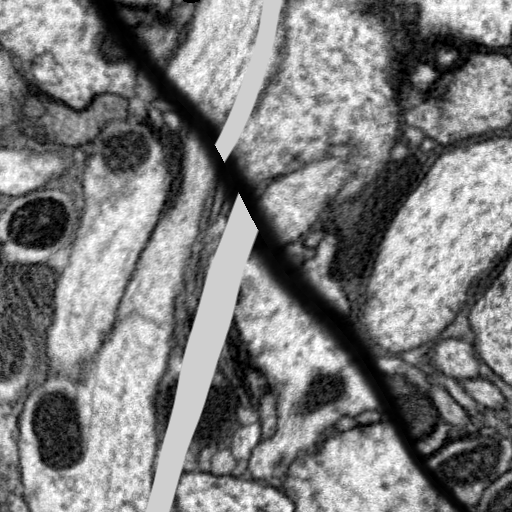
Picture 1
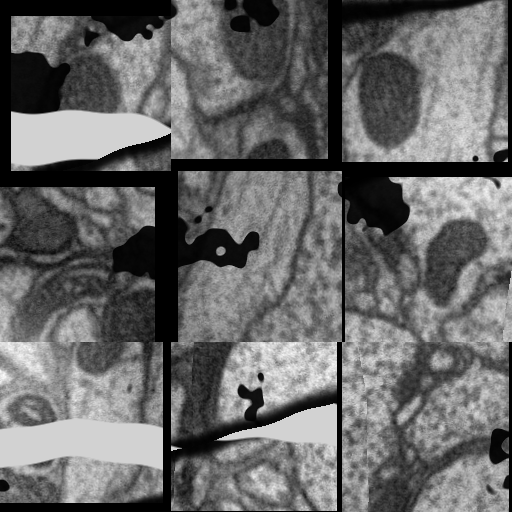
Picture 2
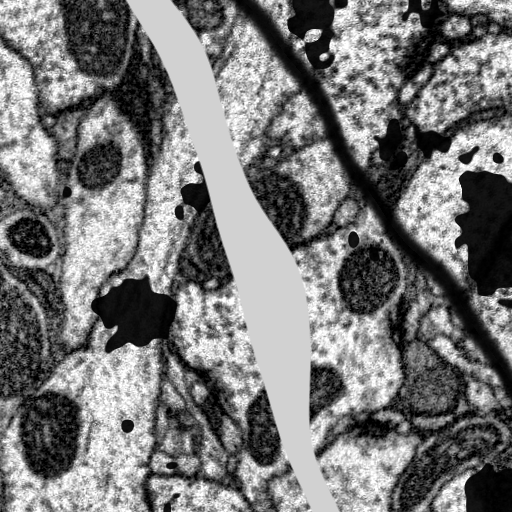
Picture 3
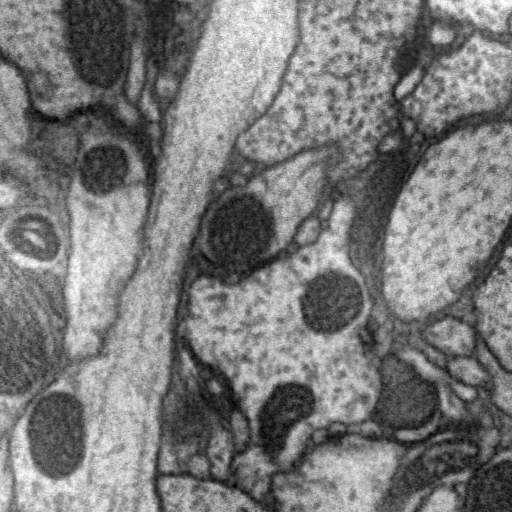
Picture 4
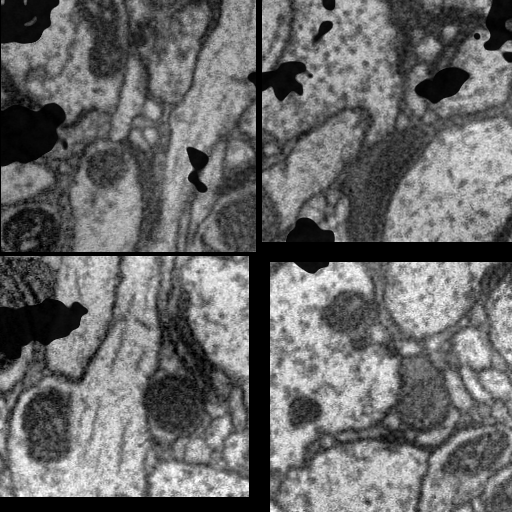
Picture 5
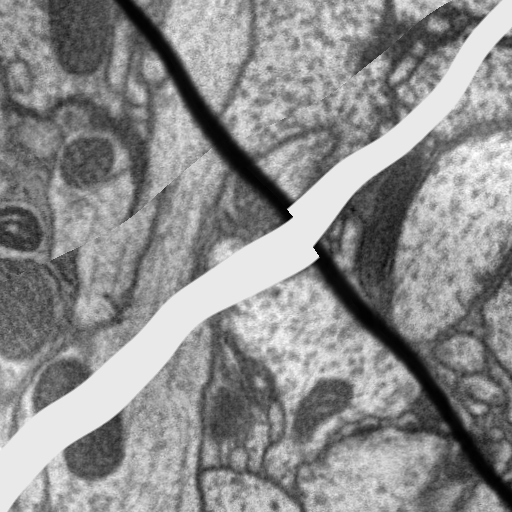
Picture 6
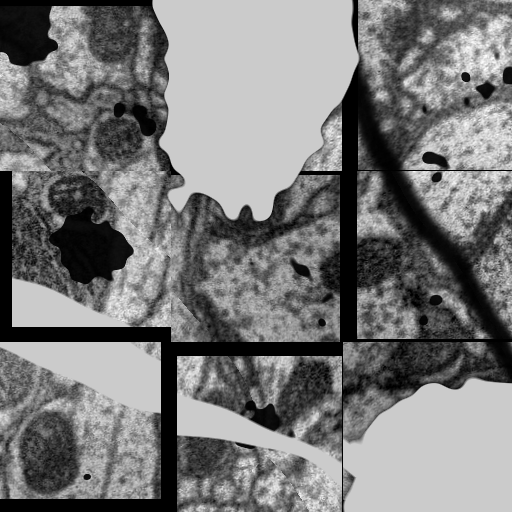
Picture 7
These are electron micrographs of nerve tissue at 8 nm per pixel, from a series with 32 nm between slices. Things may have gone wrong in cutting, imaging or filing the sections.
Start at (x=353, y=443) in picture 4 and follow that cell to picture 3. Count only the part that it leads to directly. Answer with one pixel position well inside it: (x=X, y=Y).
(x=350, y=482)

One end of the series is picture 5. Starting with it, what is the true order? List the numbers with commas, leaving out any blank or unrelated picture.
5, 1, 7, 6, 4, 2, 3

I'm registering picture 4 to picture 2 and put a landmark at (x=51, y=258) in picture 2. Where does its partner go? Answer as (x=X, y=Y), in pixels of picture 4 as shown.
(x=414, y=435)

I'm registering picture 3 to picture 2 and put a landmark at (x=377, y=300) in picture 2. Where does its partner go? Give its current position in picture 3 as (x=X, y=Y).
(x=204, y=463)

